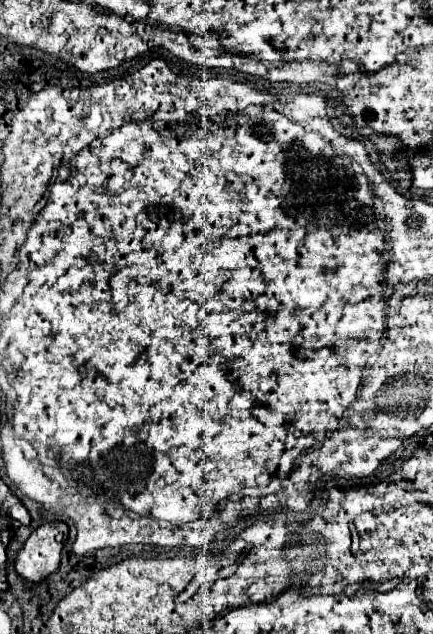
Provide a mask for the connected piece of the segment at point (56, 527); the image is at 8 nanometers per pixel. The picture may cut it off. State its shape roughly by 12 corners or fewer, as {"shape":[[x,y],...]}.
{"shape":[[44,522],[16,554],[16,572],[42,582],[58,570],[66,522]]}

